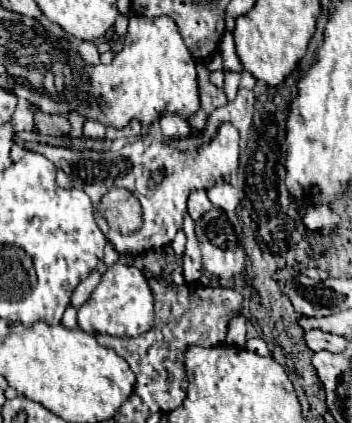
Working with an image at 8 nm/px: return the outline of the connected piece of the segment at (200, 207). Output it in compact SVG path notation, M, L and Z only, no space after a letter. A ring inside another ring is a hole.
M200 190L200 192L192 192L192 196L188 198L188 214L192 216L194 222L198 222L206 212L212 210L212 202L208 200L206 192Z

